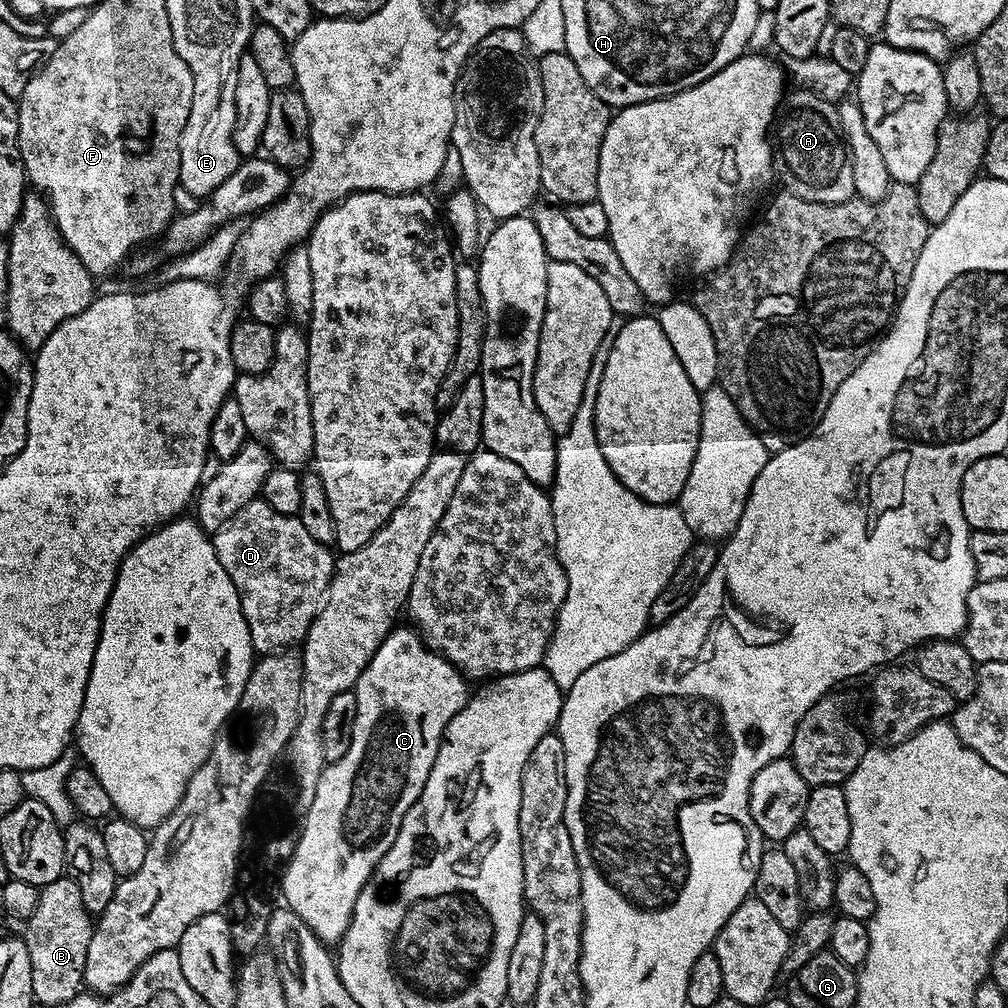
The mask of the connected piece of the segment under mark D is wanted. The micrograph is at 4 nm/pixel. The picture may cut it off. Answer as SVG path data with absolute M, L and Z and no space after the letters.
M263 498L252 500L212 536L212 545L230 574L242 602L246 626L250 626L256 654L283 652L299 645L308 635L332 581L333 549L314 542L299 516L270 510Z

